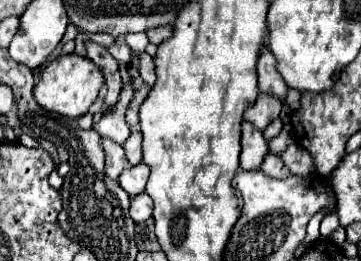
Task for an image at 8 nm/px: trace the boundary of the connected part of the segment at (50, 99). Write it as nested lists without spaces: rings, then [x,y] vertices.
[[[76,53],[60,55],[58,59],[50,61],[42,69],[40,79],[34,87],[34,97],[48,111],[60,113],[64,117],[78,119],[84,113],[88,113],[88,109],[96,101],[98,91],[100,91],[102,85],[104,85],[104,75],[100,73],[100,69],[96,69],[96,65],[92,65],[92,61],[88,61],[86,57],[76,55]]]

